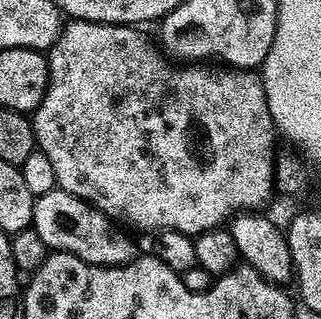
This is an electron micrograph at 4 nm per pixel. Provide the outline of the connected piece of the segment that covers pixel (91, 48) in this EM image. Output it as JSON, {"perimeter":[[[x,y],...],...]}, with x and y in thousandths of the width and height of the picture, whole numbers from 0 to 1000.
{"perimeter":[[[218,60],[193,85],[187,119],[150,154],[153,276],[115,348],[100,354],[97,386],[112,461],[146,483],[159,524],[171,530],[178,586],[268,627],[368,705],[405,718],[489,715],[486,721],[570,727],[595,743],[685,718],[729,671],[810,655],[801,649],[832,636],[838,611],[854,611],[857,602],[857,527],[844,489],[838,502],[838,461],[850,451],[857,404],[832,332],[826,273],[813,266],[810,248],[776,226],[713,219],[704,223],[707,232],[695,232],[645,226],[632,207],[542,207],[495,172],[486,147],[470,150],[427,100],[436,97],[424,85],[383,75],[299,75],[280,63]]]}

